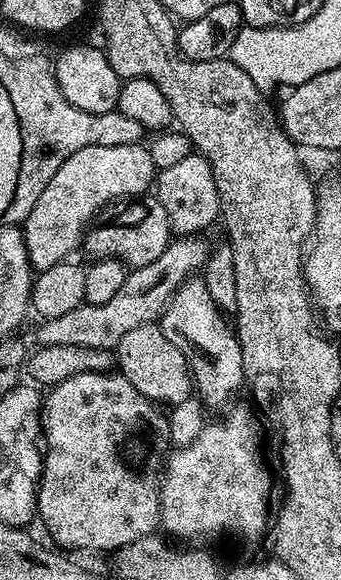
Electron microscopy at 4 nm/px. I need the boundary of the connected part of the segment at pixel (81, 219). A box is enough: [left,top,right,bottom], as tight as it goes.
[21,143,157,272]

